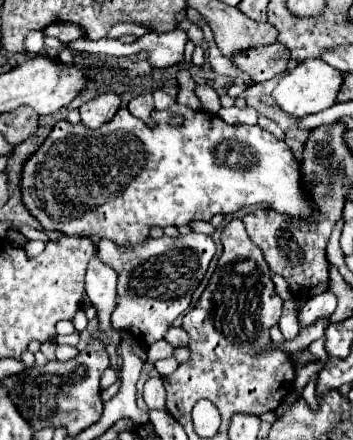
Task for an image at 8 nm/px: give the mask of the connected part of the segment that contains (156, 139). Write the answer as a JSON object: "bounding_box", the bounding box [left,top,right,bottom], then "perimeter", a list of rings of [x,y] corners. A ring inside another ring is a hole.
{"bounding_box":[19,106,313,248],"perimeter":[[[173,106],[173,112],[171,110],[163,110],[163,112],[153,112],[151,118],[155,120],[155,126],[149,128],[143,120],[135,118],[133,114],[129,114],[127,108],[121,108],[113,120],[105,122],[103,126],[91,130],[87,128],[85,124],[71,124],[67,120],[59,120],[53,130],[49,132],[49,136],[45,138],[45,142],[37,148],[37,152],[33,152],[25,164],[23,164],[23,170],[21,170],[21,184],[19,184],[19,190],[21,190],[21,200],[23,200],[23,206],[27,208],[27,212],[43,226],[43,230],[59,230],[67,236],[89,236],[89,238],[109,238],[111,242],[119,244],[121,248],[135,248],[139,246],[143,240],[149,238],[149,230],[159,224],[161,228],[167,226],[185,226],[185,224],[191,224],[191,222],[197,222],[197,220],[205,220],[209,222],[215,214],[235,214],[237,210],[241,208],[247,208],[247,206],[253,206],[253,204],[261,204],[265,202],[269,208],[273,210],[279,210],[291,218],[309,218],[313,214],[311,210],[311,204],[309,200],[303,196],[303,190],[299,186],[299,162],[293,158],[289,146],[283,142],[283,140],[277,140],[273,134],[261,130],[259,126],[247,126],[247,124],[227,124],[225,120],[221,120],[219,116],[211,114],[211,112],[201,112],[201,110],[191,110],[191,108],[185,108],[185,106]],[[173,116],[181,116],[183,118],[183,124],[179,126],[173,126],[169,124],[169,120]],[[137,224],[143,224],[143,230],[139,234],[139,228]]]}

